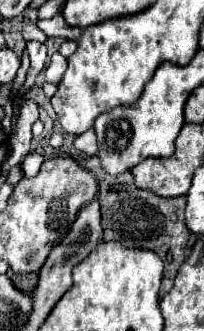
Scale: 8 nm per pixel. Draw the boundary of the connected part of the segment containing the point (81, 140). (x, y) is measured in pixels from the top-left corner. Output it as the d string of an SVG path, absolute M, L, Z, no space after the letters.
M88 129L88 131L84 131L82 135L78 135L76 141L74 141L74 147L76 147L78 151L86 153L86 155L96 155L98 145L96 145L96 137L94 137L94 129Z

